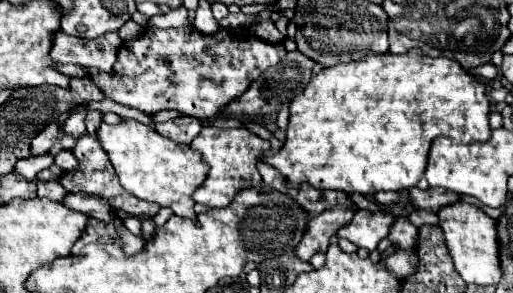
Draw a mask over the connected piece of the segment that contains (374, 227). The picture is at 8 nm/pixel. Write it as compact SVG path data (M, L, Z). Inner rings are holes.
M357 210L353 220L337 230L337 238L347 238L355 246L363 246L369 252L377 248L393 224L393 214L371 214L369 210Z

